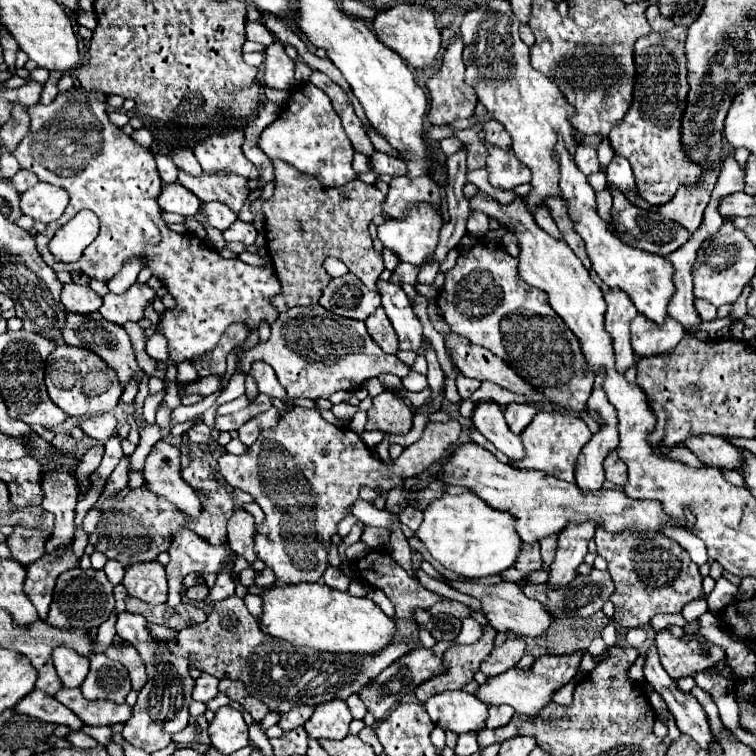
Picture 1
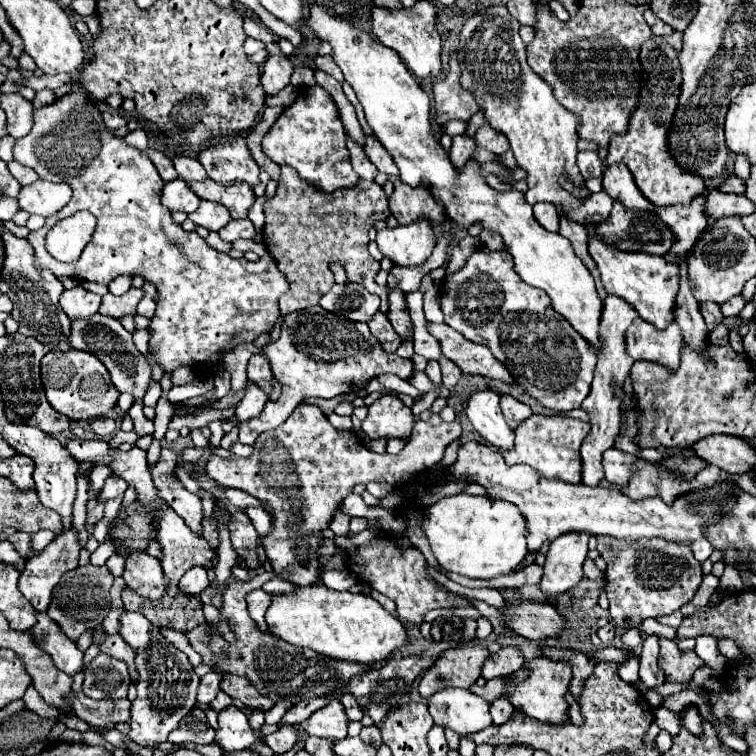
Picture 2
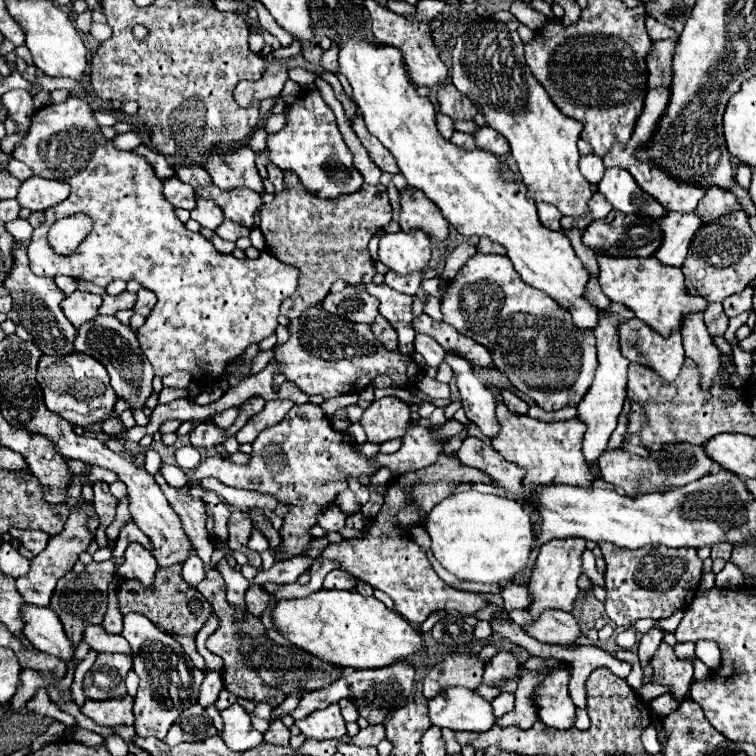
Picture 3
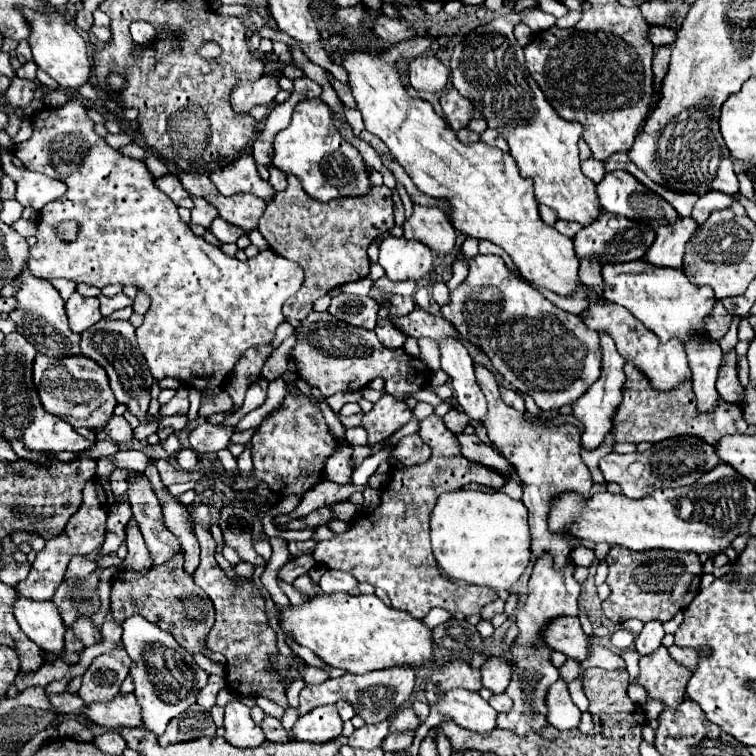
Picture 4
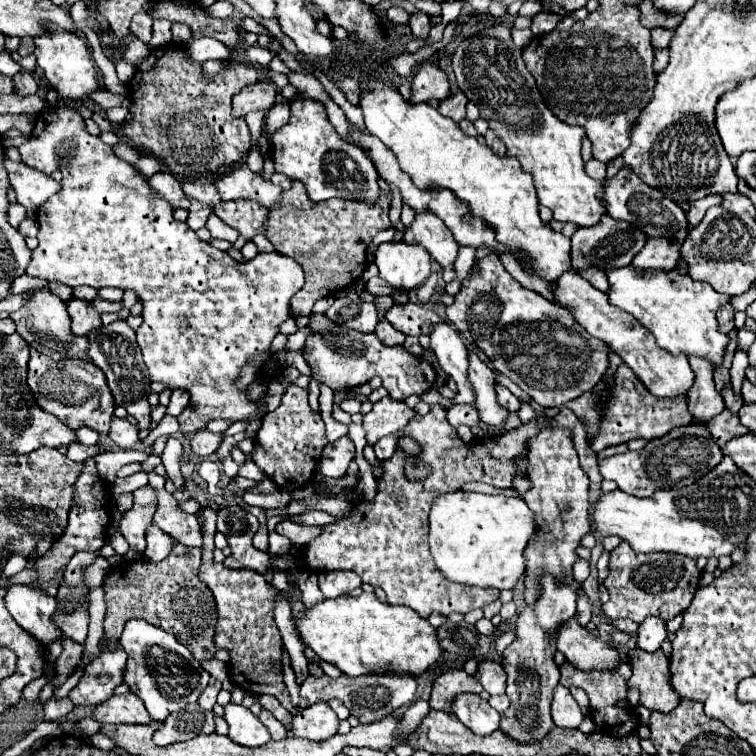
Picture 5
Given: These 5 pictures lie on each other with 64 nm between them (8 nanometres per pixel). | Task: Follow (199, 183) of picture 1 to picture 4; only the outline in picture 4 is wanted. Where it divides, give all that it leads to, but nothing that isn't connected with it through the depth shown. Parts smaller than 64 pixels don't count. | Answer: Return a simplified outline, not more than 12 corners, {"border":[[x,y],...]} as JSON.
{"border":[[208,196],[226,222],[258,228],[266,202],[256,196]]}

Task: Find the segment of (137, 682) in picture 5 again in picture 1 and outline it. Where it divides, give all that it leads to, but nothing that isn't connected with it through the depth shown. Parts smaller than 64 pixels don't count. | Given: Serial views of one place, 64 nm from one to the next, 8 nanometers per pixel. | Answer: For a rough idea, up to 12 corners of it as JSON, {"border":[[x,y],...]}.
{"border":[[122,612],[120,640],[134,646],[148,680],[122,736],[162,750],[188,724],[190,662]]}

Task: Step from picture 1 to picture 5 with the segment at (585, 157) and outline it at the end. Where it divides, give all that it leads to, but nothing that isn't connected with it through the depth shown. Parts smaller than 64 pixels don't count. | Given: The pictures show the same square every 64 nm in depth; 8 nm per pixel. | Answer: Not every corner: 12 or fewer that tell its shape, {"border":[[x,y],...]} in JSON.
{"border":[[594,160],[586,162],[590,178],[604,180],[606,164]]}

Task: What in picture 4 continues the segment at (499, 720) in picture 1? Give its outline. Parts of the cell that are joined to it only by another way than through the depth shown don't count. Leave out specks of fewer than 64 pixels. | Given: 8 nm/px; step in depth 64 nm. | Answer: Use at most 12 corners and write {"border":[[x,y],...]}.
{"border":[[506,694],[492,696],[488,702],[496,712],[512,708]]}

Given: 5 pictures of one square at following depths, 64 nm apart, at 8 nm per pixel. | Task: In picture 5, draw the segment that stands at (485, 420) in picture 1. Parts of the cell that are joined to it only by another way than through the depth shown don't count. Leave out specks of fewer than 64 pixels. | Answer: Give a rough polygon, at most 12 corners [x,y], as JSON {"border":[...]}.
{"border":[[448,322],[432,324],[430,348],[458,384],[454,404],[474,404],[468,348]]}

